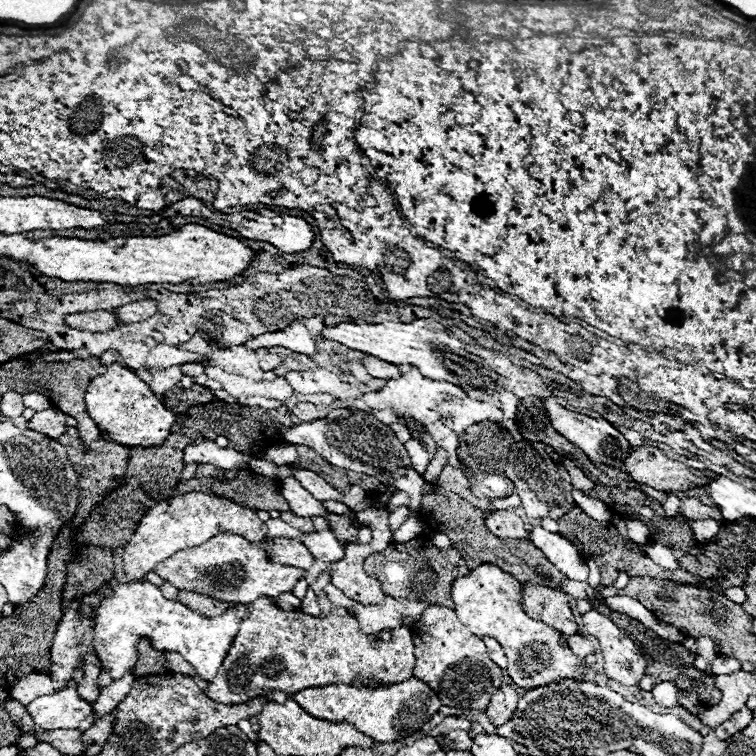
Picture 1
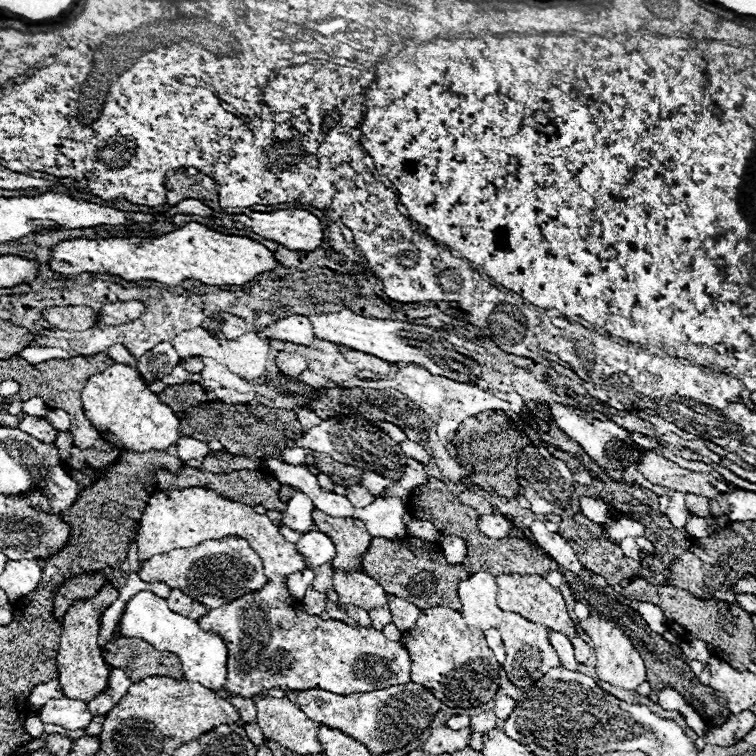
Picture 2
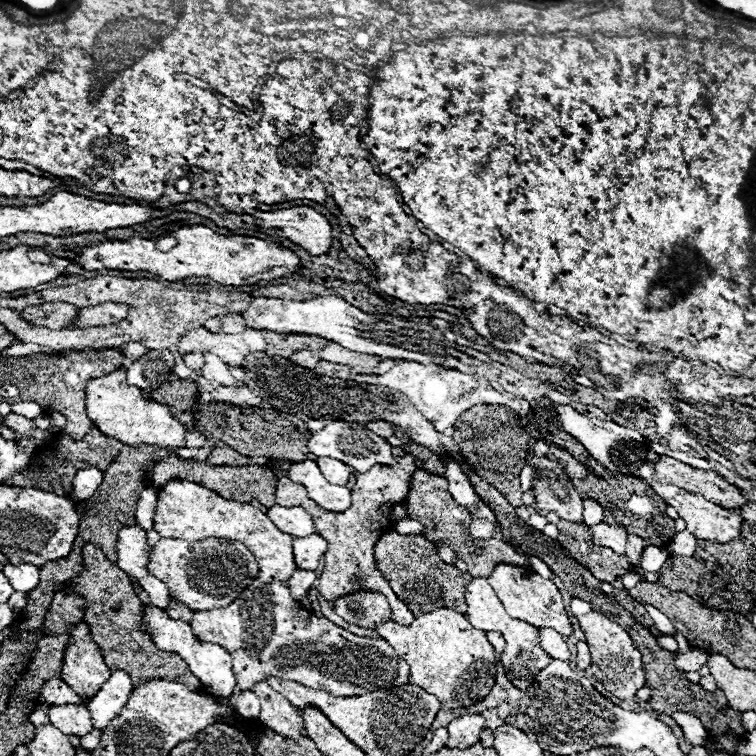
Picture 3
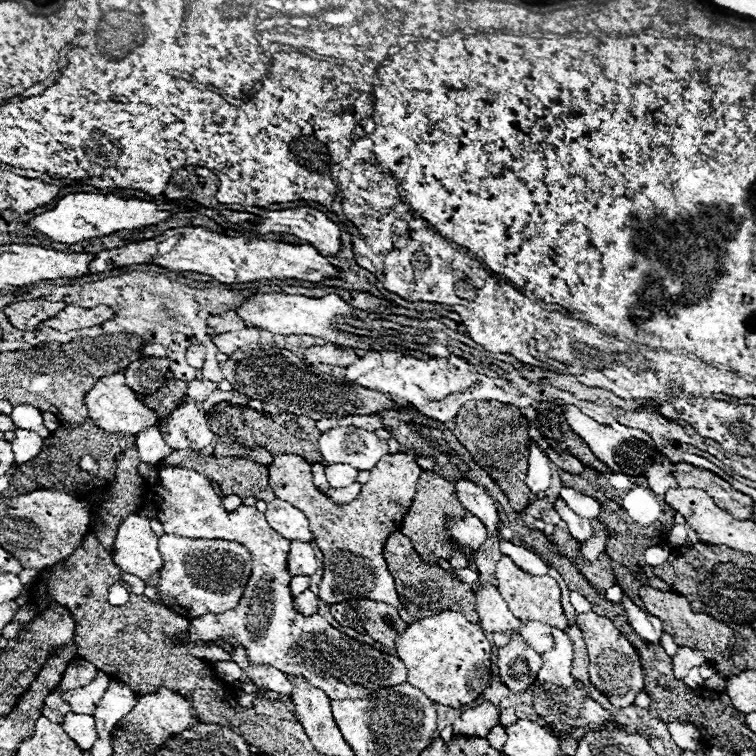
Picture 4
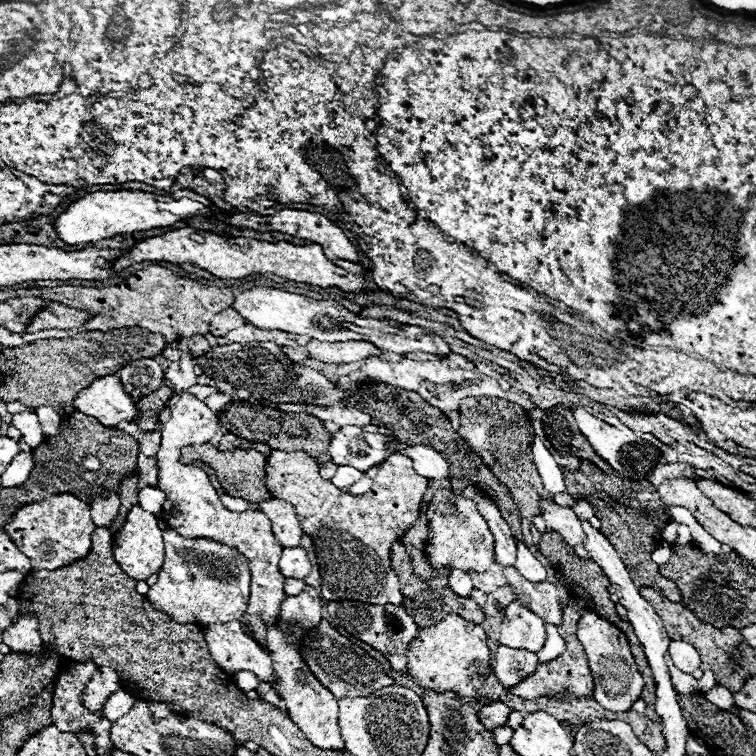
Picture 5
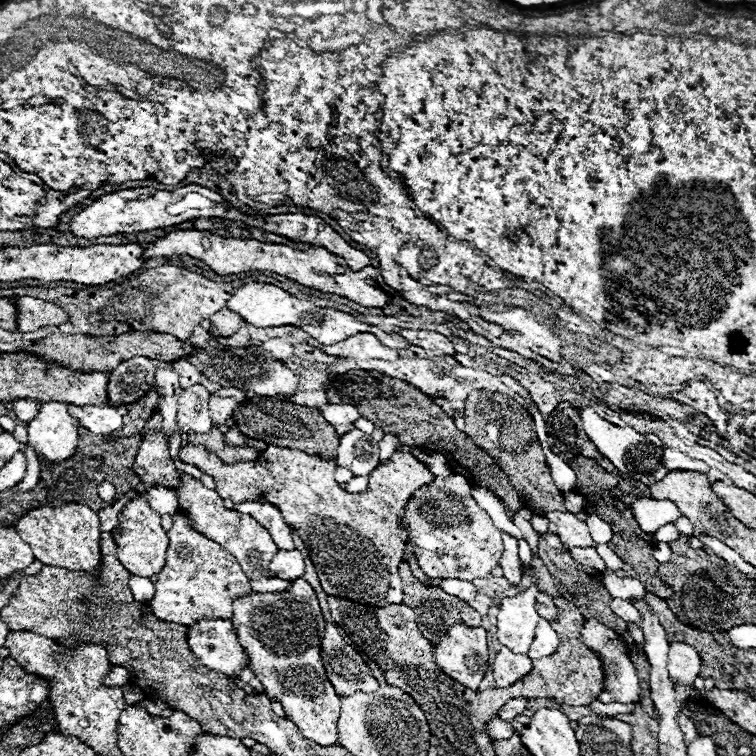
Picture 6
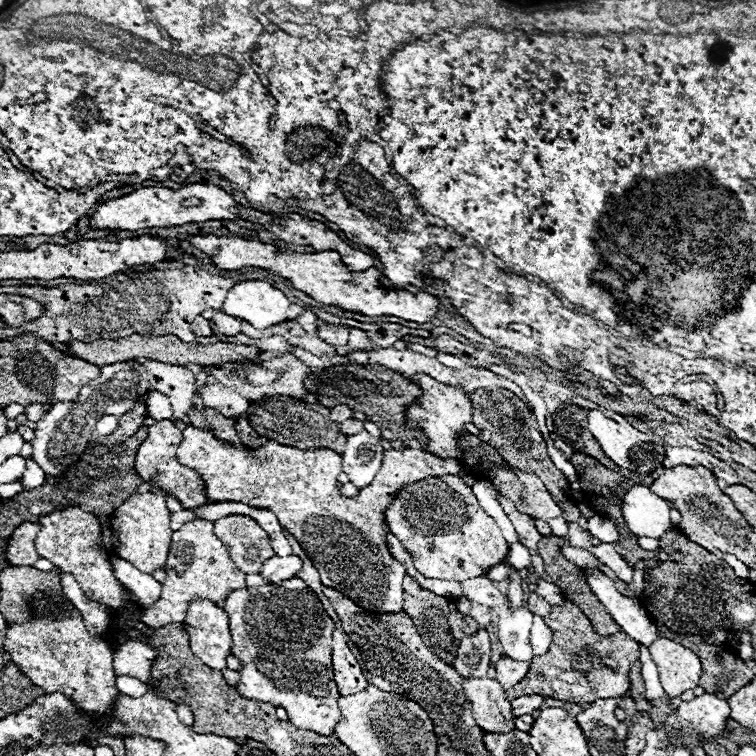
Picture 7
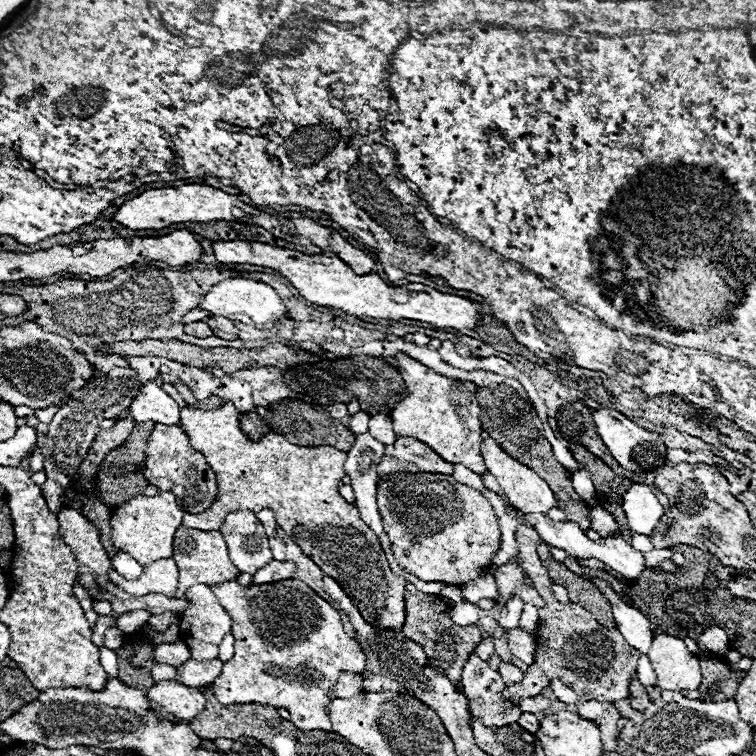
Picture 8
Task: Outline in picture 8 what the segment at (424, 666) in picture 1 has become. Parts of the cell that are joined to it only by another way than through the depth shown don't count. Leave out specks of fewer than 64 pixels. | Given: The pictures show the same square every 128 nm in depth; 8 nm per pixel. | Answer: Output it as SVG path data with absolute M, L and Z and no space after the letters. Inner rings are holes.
M482 638L482 642L476 644L474 654L480 654L480 658L484 658L484 662L488 662L490 656L494 654L494 640L492 638Z

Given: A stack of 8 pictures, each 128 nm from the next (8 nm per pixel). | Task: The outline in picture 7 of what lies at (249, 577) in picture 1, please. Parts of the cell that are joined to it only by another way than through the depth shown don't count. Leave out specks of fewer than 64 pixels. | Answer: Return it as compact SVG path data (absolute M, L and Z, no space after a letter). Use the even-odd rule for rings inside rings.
M196 518L186 522L180 530L172 532L170 554L166 562L166 580L162 582L160 598L142 612L142 622L150 628L160 628L174 622L184 622L188 602L192 598L208 598L210 602L222 602L232 590L246 588L246 574L236 568L226 546L212 532L212 522Z

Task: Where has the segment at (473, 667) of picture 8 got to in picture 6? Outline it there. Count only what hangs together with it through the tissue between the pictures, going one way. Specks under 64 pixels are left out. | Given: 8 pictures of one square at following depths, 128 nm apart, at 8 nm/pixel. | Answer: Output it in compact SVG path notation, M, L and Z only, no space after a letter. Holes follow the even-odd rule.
M496 716L488 722L488 736L492 740L496 740L496 738L510 738L512 734L514 734L514 728L512 728L510 722L504 722L504 720L496 718Z

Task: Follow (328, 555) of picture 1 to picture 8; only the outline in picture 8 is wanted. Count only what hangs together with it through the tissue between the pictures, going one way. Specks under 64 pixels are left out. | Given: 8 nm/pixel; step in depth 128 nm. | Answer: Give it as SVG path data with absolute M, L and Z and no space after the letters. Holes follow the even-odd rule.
M272 560L268 566L260 568L254 578L252 578L252 584L270 584L270 582L278 582L278 580L288 580L292 578L296 570L296 564L294 562L276 562Z

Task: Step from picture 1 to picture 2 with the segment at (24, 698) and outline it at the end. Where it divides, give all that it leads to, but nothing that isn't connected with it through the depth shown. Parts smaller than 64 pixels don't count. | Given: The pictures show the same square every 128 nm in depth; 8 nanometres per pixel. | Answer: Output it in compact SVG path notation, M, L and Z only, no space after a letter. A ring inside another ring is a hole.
M58 680L54 682L46 682L46 684L38 684L30 696L28 696L28 706L30 708L42 708L46 704L46 700L52 700L52 698L62 698L62 688L58 684Z

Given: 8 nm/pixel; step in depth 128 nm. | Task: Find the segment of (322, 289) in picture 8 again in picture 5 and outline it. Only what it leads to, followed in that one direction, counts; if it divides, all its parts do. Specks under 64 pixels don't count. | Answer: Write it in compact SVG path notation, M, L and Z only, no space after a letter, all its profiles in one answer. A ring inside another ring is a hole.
M180 228L166 232L162 236L146 238L138 242L134 248L126 250L120 258L114 262L114 270L120 272L134 262L144 260L158 260L158 262L170 262L170 264L194 264L206 272L210 272L216 278L228 280L240 280L250 274L276 274L286 280L304 282L320 288L336 286L348 292L362 292L364 274L362 266L348 262L348 260L328 260L322 246L308 244L308 246L294 246L290 242L262 242L254 238L224 238L206 230L194 230L194 228Z

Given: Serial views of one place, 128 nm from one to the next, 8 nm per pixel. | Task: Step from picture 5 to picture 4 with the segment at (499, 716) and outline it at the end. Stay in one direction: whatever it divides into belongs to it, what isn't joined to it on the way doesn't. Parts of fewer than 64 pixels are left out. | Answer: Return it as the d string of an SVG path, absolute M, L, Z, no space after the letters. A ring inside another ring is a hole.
M484 702L476 708L470 708L464 714L460 714L456 718L456 722L452 724L454 736L466 734L466 736L486 738L488 730L492 730L498 724L498 714L500 714L500 708L496 708L490 702Z

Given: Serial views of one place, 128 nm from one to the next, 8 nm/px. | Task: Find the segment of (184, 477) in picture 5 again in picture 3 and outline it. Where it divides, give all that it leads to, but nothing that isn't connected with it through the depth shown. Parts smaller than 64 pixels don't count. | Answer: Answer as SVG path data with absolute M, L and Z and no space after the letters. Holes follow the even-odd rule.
M190 424L190 426L186 426L186 430L188 430L188 436L186 436L186 446L188 448L198 448L198 446L204 446L208 440L204 438L204 434L200 434L198 430L194 430L194 426ZM170 480L156 496L154 530L160 538L180 538L186 542L208 536L240 540L258 558L258 578L230 606L196 612L190 620L198 638L216 642L232 654L234 678L240 690L252 690L256 682L264 682L268 676L294 680L306 688L326 690L334 696L362 696L408 682L408 662L384 638L356 636L326 618L316 618L292 598L288 580L298 568L292 552L294 538L278 530L266 514L252 504L226 500L186 480Z

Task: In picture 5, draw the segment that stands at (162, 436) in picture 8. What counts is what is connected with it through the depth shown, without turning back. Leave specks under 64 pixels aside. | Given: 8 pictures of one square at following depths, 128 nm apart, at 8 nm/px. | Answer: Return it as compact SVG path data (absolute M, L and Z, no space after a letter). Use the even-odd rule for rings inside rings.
M138 454L138 486L156 486L158 484L158 466L156 458L146 458L144 454Z

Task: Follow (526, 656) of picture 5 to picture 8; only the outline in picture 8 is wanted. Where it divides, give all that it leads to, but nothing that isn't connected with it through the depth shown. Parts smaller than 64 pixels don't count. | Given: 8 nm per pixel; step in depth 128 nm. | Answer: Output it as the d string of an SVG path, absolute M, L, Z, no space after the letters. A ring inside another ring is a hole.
M502 662L500 668L498 668L498 674L502 676L502 680L504 680L506 686L518 684L524 678L524 670L518 668L518 666L514 666L514 664L510 664L510 662Z

